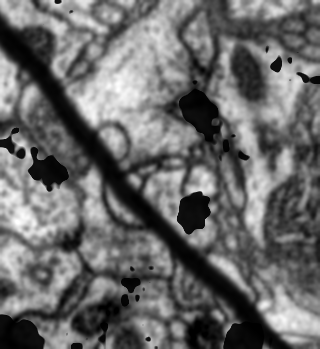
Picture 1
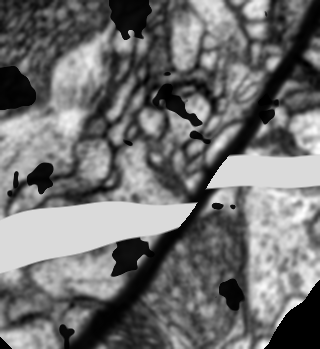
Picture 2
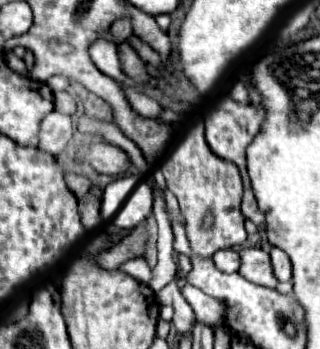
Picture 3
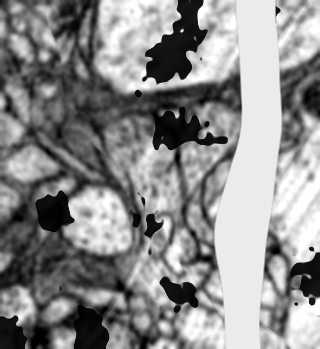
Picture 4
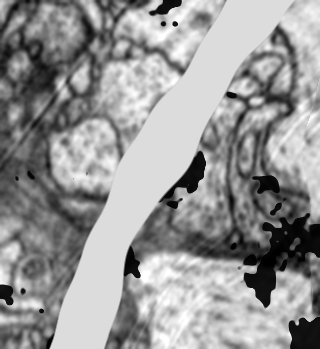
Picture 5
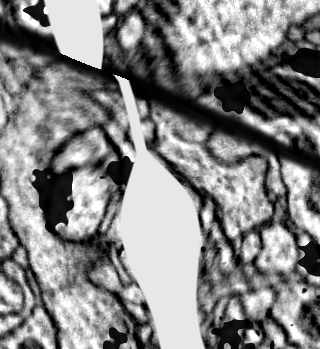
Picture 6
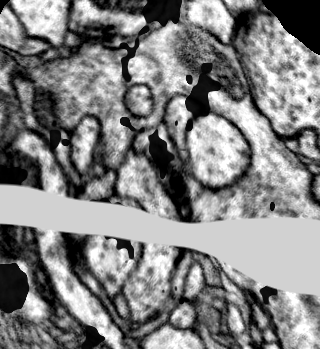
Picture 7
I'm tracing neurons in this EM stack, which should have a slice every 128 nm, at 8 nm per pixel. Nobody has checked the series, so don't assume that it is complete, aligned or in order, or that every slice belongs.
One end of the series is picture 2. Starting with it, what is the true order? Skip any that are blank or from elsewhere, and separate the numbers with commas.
2, 1, 7, 6, 3, 4, 5

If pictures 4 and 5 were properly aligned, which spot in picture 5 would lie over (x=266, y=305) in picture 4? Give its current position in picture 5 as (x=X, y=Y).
(x=267, y=53)

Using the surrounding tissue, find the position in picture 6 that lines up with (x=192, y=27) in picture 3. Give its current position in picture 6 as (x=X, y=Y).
(x=143, y=22)

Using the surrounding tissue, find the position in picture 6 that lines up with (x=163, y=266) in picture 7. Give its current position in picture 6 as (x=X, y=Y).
(x=223, y=191)

